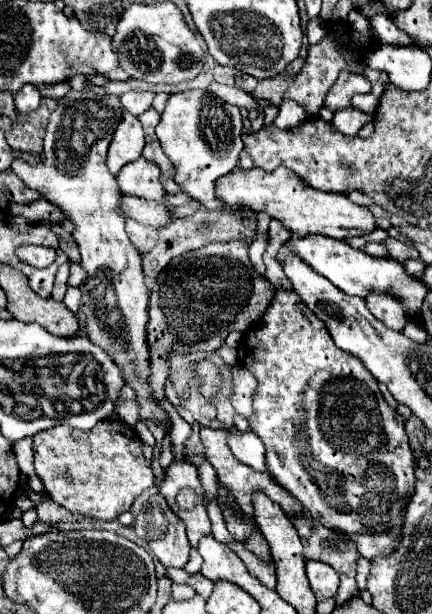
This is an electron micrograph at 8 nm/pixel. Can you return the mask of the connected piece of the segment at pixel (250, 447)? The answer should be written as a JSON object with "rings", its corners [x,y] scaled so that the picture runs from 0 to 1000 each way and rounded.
{"rings":[[[546,695],[528,705],[528,728],[546,748],[556,748],[565,757],[579,757],[593,767],[616,770],[611,754],[611,725],[597,708],[588,705],[556,705]]]}

